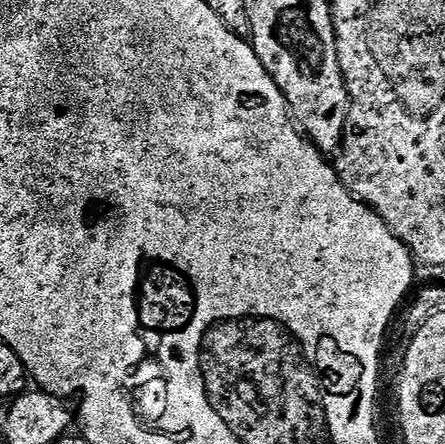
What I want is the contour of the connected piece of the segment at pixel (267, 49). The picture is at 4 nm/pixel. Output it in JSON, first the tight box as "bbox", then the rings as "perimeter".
{"bbox":[258,29,351,155],"perimeter":[[[264,29],[262,33],[264,33],[264,43],[258,56],[260,64],[286,97],[293,119],[325,155],[339,152],[343,146],[344,133],[336,133],[336,131],[344,131],[340,125],[348,125],[351,118],[351,99],[341,75],[341,67],[334,61],[328,61],[323,77],[312,81],[306,75],[301,75],[290,53],[284,47],[276,45],[278,40],[272,35],[272,29]]]}

